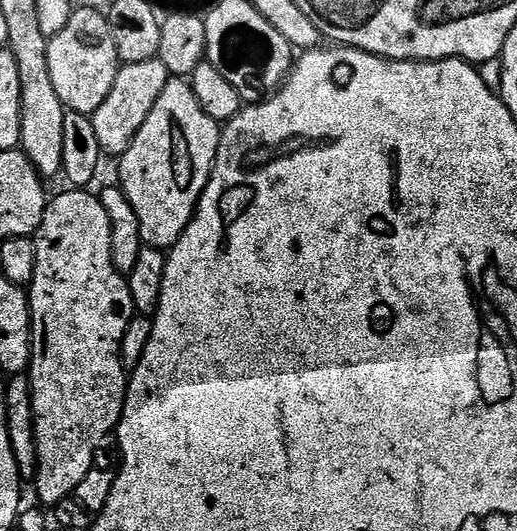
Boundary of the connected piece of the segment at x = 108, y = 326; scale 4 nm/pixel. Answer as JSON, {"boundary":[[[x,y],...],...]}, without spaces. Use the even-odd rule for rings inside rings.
{"boundary":[[[65,188],[62,194],[57,194],[48,199],[45,215],[41,227],[37,230],[35,241],[37,243],[37,267],[35,280],[27,288],[31,320],[33,321],[33,361],[29,363],[29,383],[33,386],[33,411],[35,412],[35,436],[37,437],[37,498],[42,507],[52,508],[63,500],[74,497],[87,472],[95,469],[93,462],[97,458],[97,449],[105,442],[105,437],[112,435],[119,423],[121,413],[125,407],[125,388],[127,385],[127,367],[121,359],[121,345],[123,336],[129,327],[129,321],[134,318],[135,311],[131,300],[131,288],[126,275],[115,268],[111,260],[111,220],[107,220],[107,208],[103,208],[100,197],[85,188]]]}

